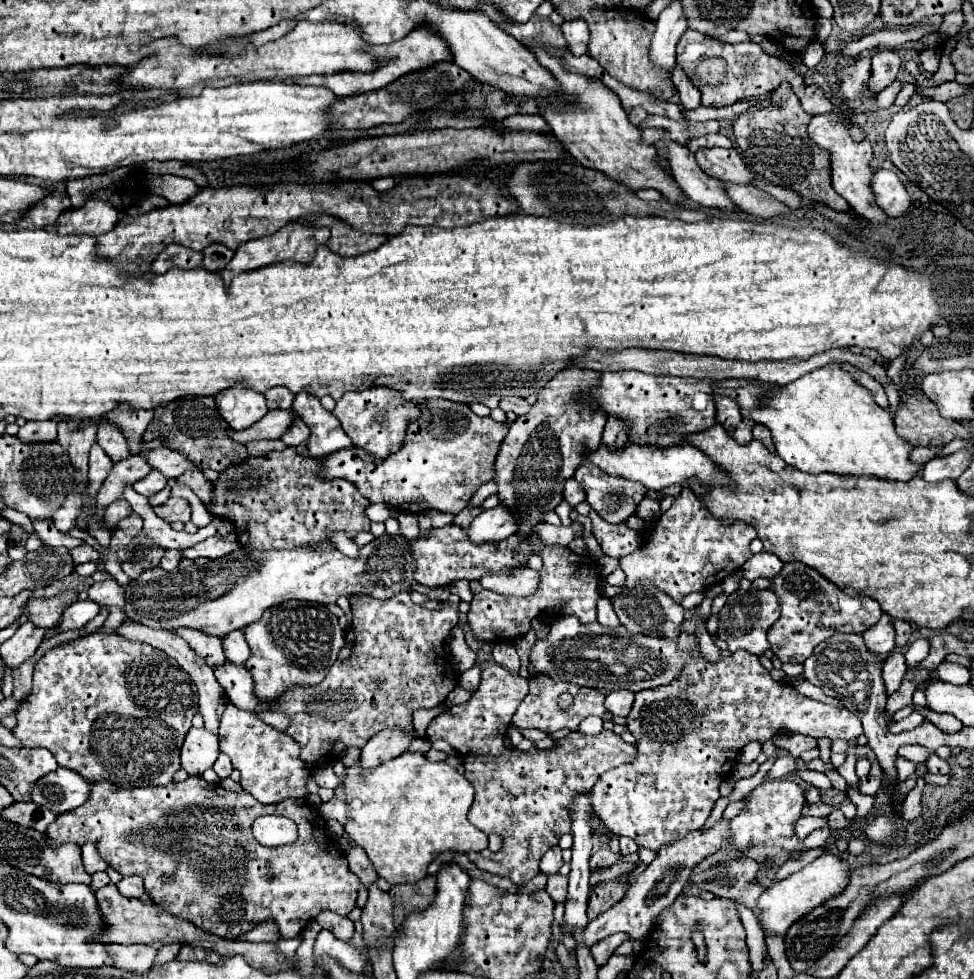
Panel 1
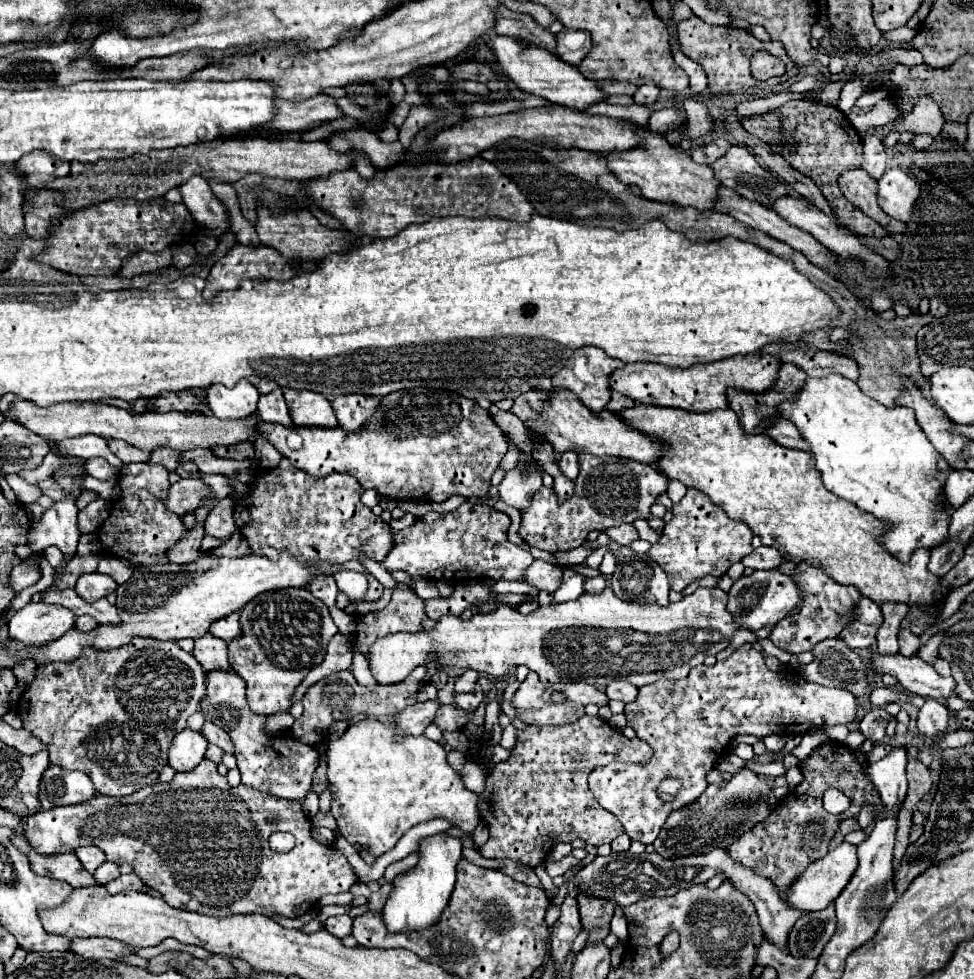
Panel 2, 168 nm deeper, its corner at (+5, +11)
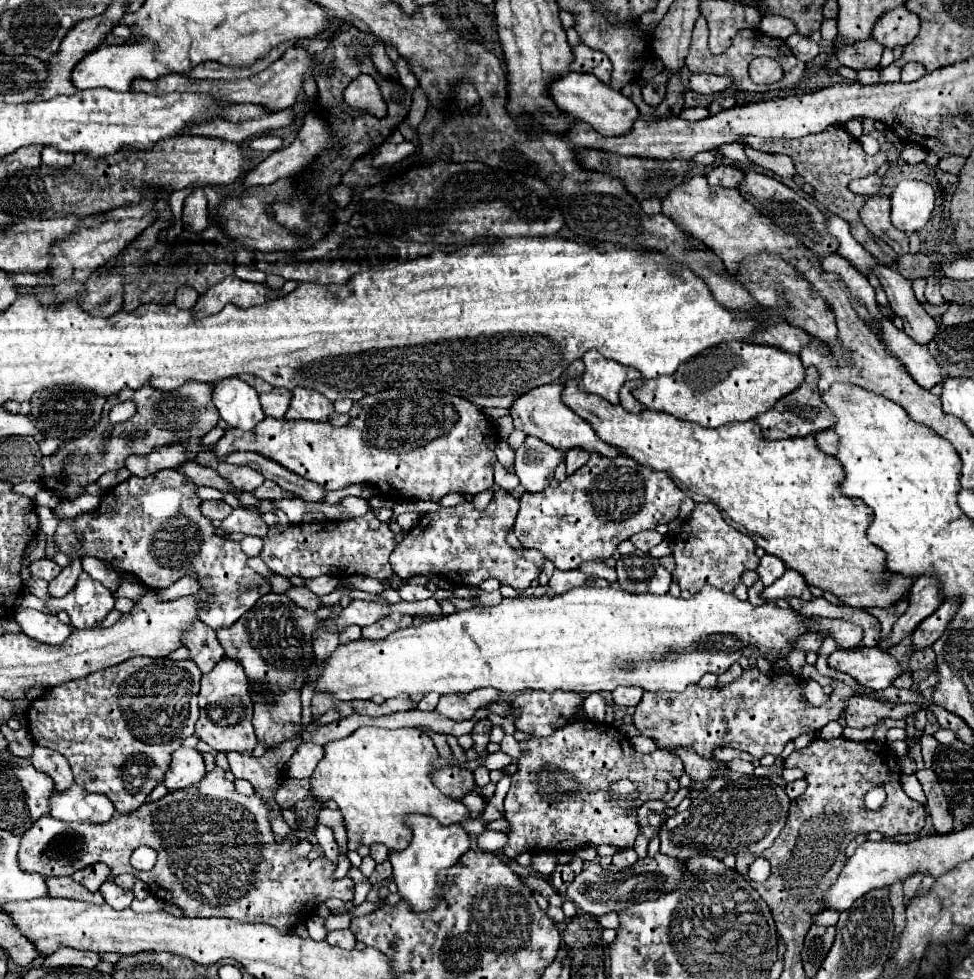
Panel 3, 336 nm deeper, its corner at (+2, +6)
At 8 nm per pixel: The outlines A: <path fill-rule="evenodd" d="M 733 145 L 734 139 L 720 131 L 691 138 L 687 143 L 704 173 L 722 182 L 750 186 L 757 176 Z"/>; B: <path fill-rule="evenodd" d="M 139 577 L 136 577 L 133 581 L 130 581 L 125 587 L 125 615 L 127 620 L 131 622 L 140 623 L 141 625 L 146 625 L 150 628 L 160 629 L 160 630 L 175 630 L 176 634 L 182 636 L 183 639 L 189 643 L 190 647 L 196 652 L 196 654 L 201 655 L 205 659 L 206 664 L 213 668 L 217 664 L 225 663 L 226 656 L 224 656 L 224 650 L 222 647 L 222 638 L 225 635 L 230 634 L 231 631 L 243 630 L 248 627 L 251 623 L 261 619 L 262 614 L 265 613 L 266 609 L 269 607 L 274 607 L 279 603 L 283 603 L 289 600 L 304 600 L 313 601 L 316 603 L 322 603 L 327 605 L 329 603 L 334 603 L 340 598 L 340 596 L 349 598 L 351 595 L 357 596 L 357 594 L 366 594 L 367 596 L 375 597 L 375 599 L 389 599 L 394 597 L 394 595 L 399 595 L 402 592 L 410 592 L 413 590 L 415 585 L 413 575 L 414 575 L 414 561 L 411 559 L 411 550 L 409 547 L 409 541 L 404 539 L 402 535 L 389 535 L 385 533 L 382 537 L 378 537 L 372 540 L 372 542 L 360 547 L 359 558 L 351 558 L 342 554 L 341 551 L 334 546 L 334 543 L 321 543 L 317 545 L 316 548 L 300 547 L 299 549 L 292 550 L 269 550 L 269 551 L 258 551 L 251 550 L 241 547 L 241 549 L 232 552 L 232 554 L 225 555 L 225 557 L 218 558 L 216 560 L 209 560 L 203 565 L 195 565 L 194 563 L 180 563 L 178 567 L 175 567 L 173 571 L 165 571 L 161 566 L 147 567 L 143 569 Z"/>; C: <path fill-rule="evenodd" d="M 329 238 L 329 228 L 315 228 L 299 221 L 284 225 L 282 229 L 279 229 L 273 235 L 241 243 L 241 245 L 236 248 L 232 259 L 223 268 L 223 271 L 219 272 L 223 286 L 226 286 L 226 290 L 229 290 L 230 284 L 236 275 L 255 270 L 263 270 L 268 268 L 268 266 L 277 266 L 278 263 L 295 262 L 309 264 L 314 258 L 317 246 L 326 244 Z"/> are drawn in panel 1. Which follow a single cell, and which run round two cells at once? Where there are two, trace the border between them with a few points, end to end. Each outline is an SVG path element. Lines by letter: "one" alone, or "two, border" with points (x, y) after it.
A: two, border (731, 148), (705, 147), (694, 153)
B: two, border (175, 630), (179, 627), (189, 627), (221, 638)
C: one

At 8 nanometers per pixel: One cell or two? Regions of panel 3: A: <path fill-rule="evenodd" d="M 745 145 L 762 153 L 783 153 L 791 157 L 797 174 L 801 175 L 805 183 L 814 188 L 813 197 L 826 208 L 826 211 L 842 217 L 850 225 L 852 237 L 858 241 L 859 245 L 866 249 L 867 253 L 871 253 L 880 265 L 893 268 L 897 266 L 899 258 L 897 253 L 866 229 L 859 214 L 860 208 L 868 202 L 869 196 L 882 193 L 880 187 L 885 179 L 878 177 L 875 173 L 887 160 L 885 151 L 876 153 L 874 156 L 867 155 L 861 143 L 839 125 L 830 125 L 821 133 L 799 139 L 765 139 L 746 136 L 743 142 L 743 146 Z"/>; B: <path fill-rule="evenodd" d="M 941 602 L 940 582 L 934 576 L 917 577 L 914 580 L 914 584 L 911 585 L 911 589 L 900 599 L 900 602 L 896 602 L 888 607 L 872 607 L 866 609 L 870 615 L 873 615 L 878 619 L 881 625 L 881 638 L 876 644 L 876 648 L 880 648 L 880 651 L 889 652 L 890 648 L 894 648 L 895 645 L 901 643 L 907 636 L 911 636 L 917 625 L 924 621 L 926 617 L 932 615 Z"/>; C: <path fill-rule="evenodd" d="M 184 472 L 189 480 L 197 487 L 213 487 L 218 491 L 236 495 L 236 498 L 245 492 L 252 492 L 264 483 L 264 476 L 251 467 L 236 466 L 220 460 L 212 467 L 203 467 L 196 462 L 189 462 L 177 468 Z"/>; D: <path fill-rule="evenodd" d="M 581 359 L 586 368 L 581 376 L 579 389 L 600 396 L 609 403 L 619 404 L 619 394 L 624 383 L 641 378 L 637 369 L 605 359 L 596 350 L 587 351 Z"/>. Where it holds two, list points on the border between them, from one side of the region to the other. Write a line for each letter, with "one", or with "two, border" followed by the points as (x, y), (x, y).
A: two, border (874, 174), (855, 178), (847, 186), (853, 192), (864, 194), (867, 197)
B: two, border (907, 596), (908, 603), (905, 611), (893, 623), (891, 631), (881, 638)
C: two, border (215, 466), (215, 470), (221, 476), (235, 488), (244, 492)
D: one

